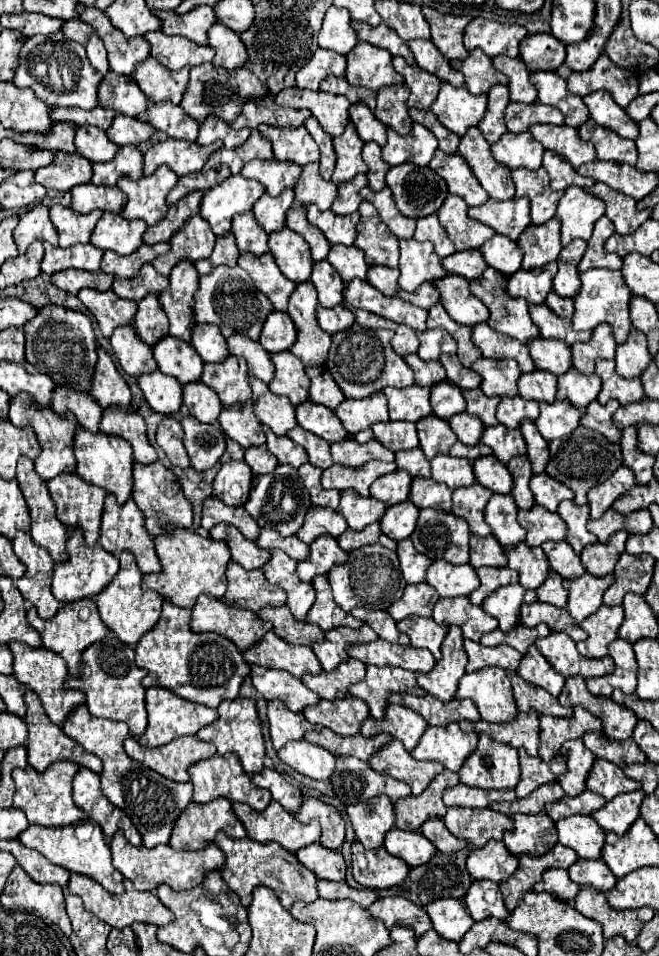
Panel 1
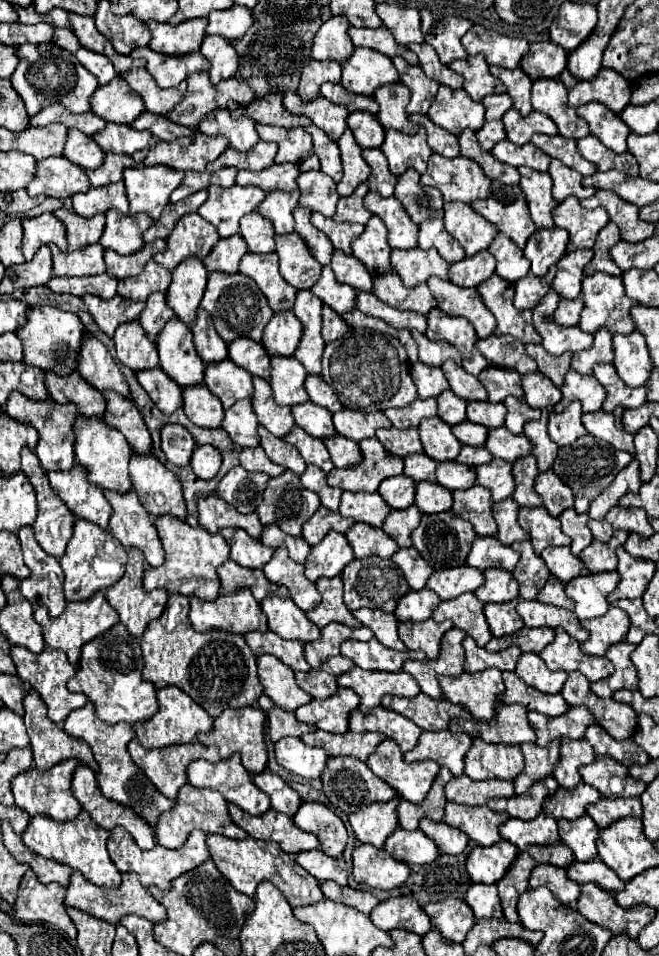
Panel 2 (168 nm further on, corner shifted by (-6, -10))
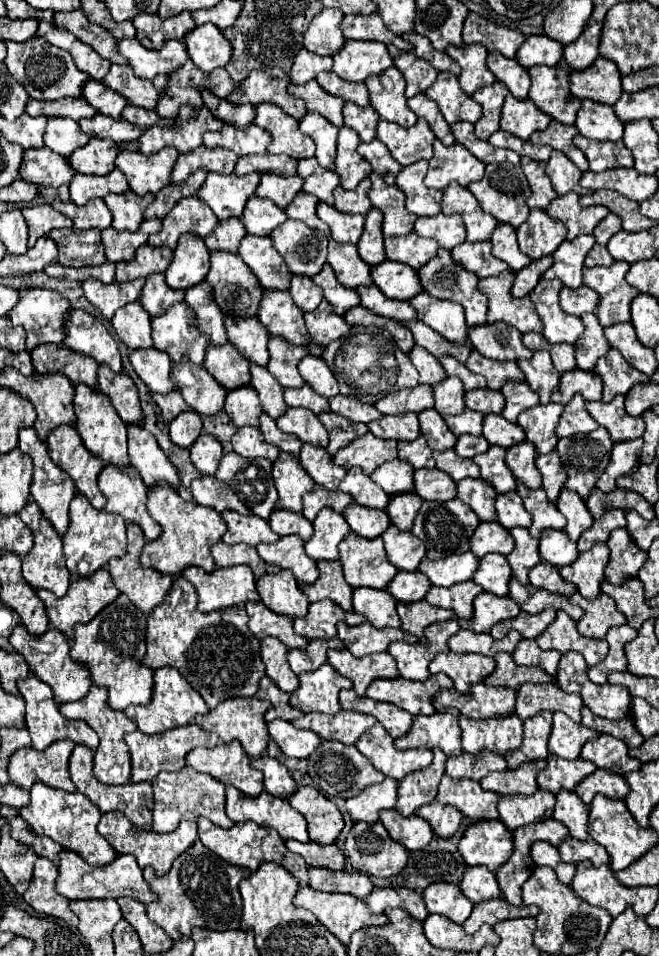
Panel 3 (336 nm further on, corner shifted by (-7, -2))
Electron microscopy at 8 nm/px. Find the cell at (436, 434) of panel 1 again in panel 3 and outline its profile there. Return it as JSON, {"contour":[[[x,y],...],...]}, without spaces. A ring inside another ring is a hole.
{"contour":[[[435,409],[421,411],[419,423],[421,423],[421,433],[433,451],[447,451],[455,447],[457,437],[449,431],[443,417]]]}

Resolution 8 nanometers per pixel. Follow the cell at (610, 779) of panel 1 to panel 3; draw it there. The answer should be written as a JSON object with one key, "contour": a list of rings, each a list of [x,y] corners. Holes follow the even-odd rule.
{"contour":[[[599,735],[597,739],[587,741],[581,749],[581,757],[593,761],[599,769],[613,769],[613,765],[619,763],[621,771],[629,773],[641,767],[641,761],[629,757],[627,745],[613,735]]]}

